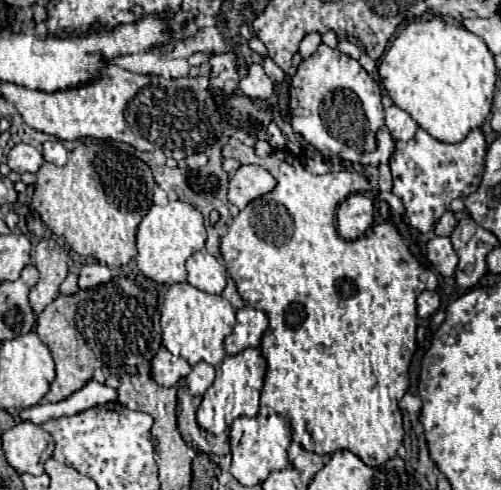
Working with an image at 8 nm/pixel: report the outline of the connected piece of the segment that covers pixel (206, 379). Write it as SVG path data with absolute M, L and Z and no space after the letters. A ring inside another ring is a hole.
M198 362L192 372L186 376L190 396L202 396L214 382L214 366L208 362Z

